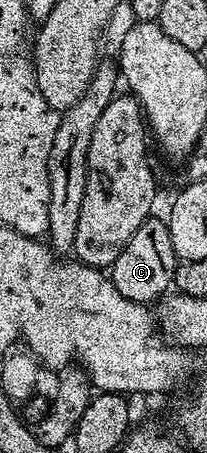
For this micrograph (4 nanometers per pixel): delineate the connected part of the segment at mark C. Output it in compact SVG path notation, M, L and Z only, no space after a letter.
M152 214L144 222L140 222L136 234L128 238L128 246L120 250L120 258L116 258L116 262L110 265L108 275L116 286L116 290L124 294L124 298L137 304L150 306L153 305L152 302L157 296L165 297L171 291L174 271L177 270L179 263L179 258L172 246L169 223L163 217L161 220L158 214Z

